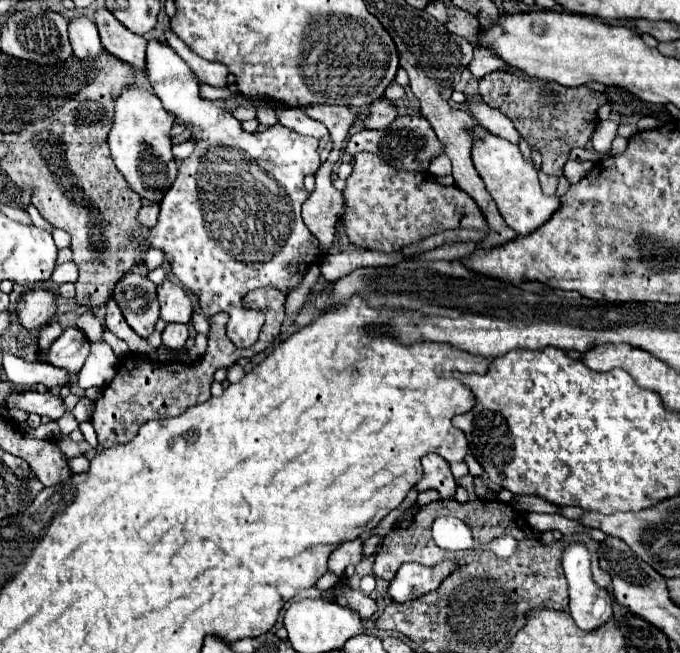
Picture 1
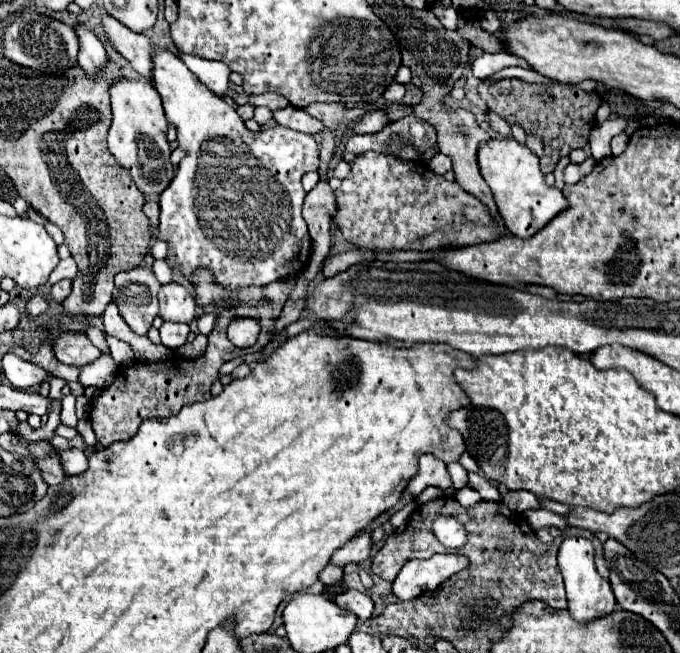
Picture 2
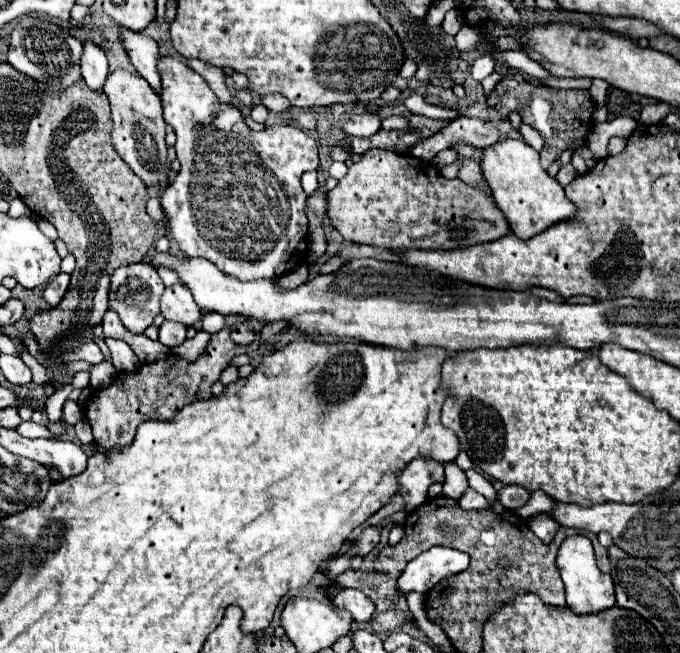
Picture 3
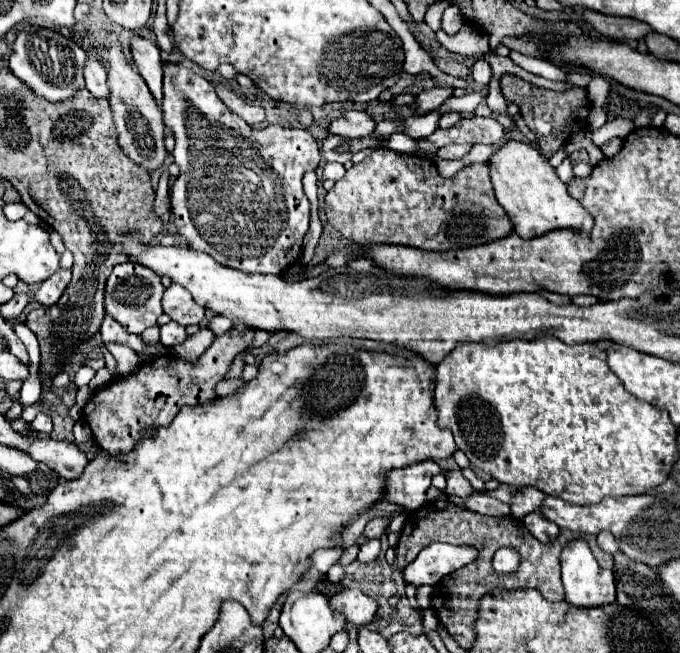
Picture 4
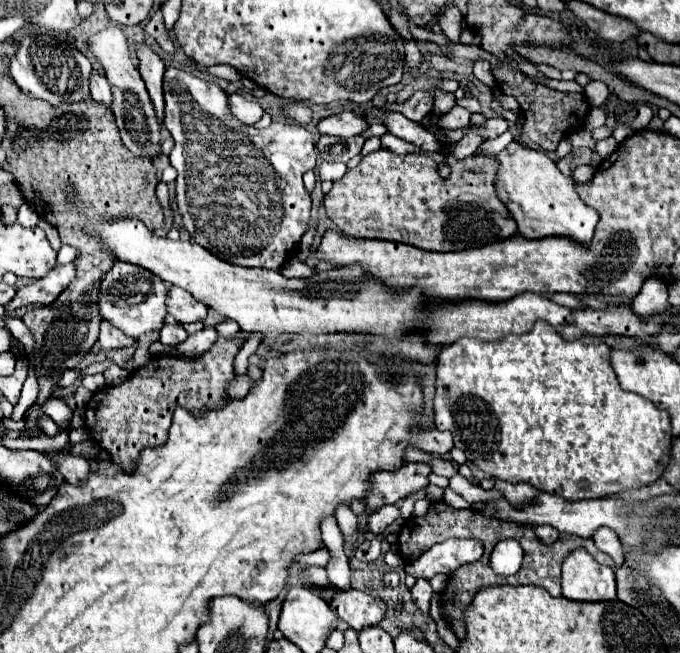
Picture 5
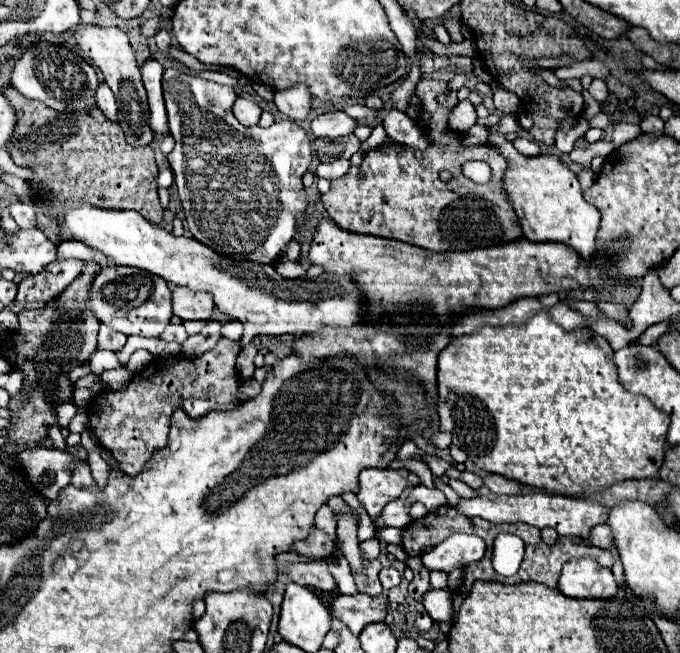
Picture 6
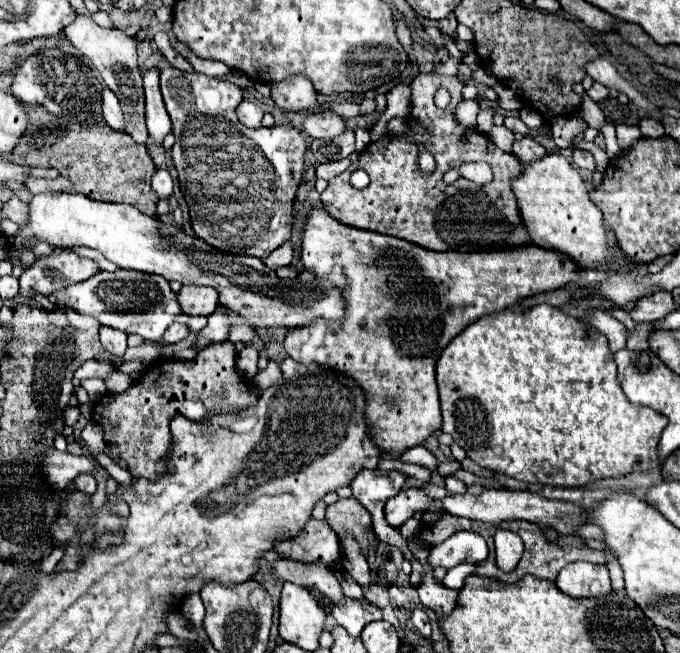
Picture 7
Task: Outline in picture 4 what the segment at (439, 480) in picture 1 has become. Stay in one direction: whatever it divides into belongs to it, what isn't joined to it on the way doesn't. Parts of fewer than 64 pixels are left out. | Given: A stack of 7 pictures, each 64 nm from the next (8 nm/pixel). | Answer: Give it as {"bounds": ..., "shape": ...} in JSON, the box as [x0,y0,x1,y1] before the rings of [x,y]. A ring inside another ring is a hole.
{"bounds":[382,460,440,510],"shape":[[[432,460],[390,470],[386,476],[382,500],[416,510],[426,502],[426,490],[430,488],[430,480],[434,474],[440,474],[440,466]]]}

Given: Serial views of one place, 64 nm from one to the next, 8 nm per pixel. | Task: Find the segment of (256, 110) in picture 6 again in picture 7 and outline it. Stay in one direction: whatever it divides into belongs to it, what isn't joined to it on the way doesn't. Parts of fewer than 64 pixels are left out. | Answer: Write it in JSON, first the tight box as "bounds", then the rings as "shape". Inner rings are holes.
{"bounds":[238,100,262,128],"shape":[[[244,100],[240,106],[238,106],[238,120],[244,124],[244,126],[250,126],[250,128],[260,128],[262,126],[262,108]]]}

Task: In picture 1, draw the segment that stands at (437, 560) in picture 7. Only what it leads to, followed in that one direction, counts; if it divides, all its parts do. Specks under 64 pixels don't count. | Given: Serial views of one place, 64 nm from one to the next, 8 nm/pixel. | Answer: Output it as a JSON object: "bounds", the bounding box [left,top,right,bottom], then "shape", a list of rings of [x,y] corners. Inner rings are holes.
{"bounds":[388,560,456,602],"shape":[[[442,560],[434,566],[424,566],[416,562],[402,564],[390,582],[388,594],[396,602],[408,602],[422,594],[428,594],[440,586],[440,582],[456,570],[456,560]]]}

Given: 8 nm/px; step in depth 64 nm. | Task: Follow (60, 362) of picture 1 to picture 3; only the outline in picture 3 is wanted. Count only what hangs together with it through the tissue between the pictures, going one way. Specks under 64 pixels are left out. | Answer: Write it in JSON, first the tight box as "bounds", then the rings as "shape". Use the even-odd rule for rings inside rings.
{"bounds":[64,340,104,364],"shape":[[[88,340],[80,348],[76,348],[74,352],[66,352],[64,360],[88,360],[92,364],[100,364],[100,360],[104,360],[104,356],[102,356],[100,348],[96,346],[96,342]]]}

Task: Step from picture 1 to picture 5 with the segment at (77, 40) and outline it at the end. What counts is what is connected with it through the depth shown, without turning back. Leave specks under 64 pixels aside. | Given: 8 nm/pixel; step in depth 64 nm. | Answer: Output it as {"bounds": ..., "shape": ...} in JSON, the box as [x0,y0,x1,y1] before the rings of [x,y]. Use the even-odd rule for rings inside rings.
{"bounds":[90,72,112,108],"shape":[[[98,72],[92,74],[92,80],[90,80],[90,92],[92,92],[92,100],[104,104],[110,108],[112,104],[112,92],[110,92],[110,86],[106,82],[104,76],[100,76]]]}

